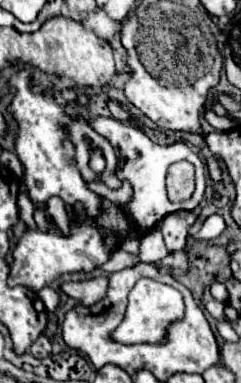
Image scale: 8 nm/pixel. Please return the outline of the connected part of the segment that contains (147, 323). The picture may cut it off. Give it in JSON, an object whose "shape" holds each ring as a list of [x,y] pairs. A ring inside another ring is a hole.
{"shape":[[[142,278],[132,290],[130,290],[130,300],[128,300],[128,308],[126,308],[126,316],[120,328],[118,336],[130,336],[126,340],[130,342],[122,342],[122,344],[136,344],[136,342],[160,342],[162,334],[166,336],[166,326],[174,320],[180,320],[184,316],[184,302],[182,302],[182,294],[180,294],[180,302],[172,302],[166,308],[166,302],[162,306],[162,320],[160,320],[160,286],[166,286],[164,294],[180,294],[176,288],[168,286],[168,284],[160,284],[156,280],[148,280]],[[176,304],[176,306],[174,306]]]}

